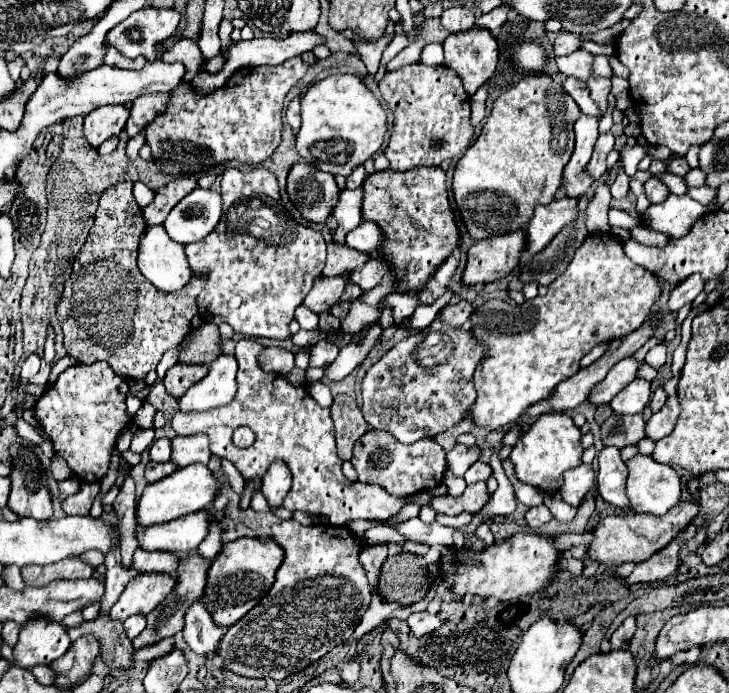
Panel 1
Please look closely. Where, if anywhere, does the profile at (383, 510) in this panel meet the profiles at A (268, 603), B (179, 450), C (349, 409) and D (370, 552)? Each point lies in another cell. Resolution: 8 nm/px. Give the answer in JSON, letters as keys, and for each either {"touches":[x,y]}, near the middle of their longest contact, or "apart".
{"A":{"touches":[336,525]},"B":{"touches":[199,433]},"C":{"touches":[334,436]},"D":"apart"}

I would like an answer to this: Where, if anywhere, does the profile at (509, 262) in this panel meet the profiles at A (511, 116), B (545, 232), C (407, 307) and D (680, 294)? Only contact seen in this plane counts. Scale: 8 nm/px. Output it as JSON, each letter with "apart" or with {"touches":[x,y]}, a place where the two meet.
{"A":{"touches":[500,235]},"B":{"touches":[526,239]},"C":"apart","D":"apart"}

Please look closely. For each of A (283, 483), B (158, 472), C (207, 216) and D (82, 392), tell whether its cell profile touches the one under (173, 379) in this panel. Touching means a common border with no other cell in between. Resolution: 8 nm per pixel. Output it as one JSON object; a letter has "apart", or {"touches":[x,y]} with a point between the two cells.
{"A":"apart","B":"apart","C":"apart","D":"apart"}

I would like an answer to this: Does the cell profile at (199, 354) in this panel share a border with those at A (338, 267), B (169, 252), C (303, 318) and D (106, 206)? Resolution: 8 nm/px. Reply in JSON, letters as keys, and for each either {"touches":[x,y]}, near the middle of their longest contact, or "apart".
{"A":"apart","B":"apart","C":"apart","D":{"touches":[186,333]}}

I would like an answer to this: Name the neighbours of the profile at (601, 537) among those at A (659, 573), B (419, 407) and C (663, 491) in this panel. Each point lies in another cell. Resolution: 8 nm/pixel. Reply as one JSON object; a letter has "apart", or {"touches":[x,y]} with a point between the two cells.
{"A":{"touches":[662,547]},"B":"apart","C":{"touches":[653,513]}}

